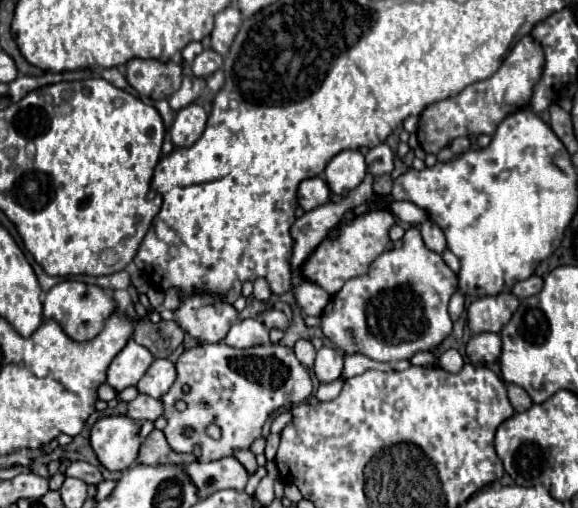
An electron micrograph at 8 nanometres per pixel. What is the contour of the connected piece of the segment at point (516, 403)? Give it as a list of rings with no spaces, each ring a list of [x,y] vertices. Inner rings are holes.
[[[507,384],[507,390],[509,390],[509,400],[511,400],[515,412],[525,412],[525,410],[529,410],[529,406],[533,406],[529,394],[521,386]]]

